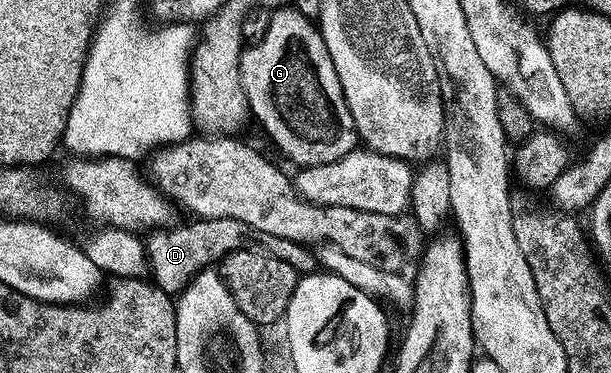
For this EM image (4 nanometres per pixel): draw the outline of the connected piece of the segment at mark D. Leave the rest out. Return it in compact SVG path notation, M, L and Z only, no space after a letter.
M199 218L186 225L176 225L153 230L145 240L147 264L157 288L165 293L177 295L185 289L187 283L195 274L221 262L233 250L260 248L263 252L272 254L274 258L282 259L300 275L313 273L317 270L315 254L303 242L281 239L278 235L256 231L238 219L206 219Z

